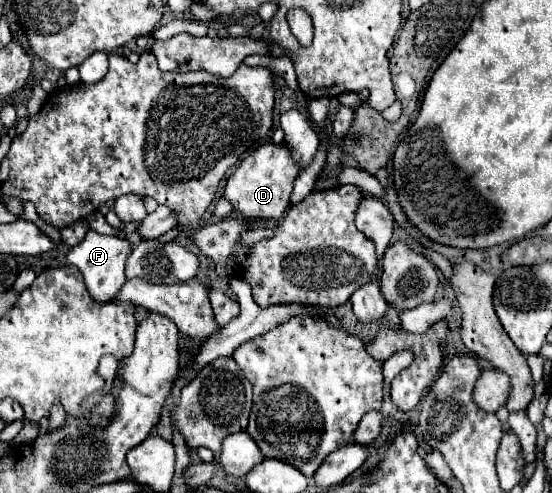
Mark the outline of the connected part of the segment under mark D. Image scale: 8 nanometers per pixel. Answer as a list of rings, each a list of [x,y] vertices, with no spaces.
[[[261,144],[253,154],[249,154],[235,174],[227,180],[225,186],[225,200],[233,204],[237,212],[241,212],[245,218],[281,218],[285,210],[289,208],[289,198],[293,192],[293,182],[299,176],[301,168],[291,156],[289,146],[283,144]]]

